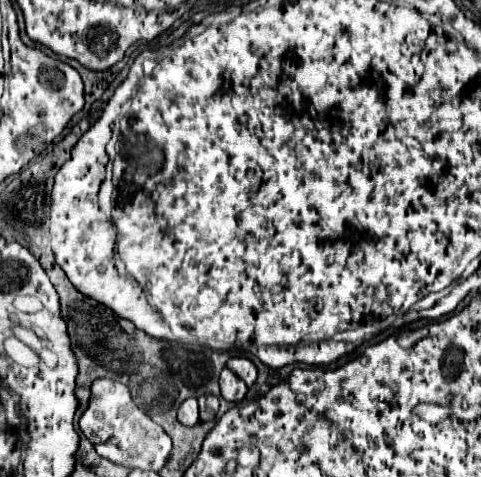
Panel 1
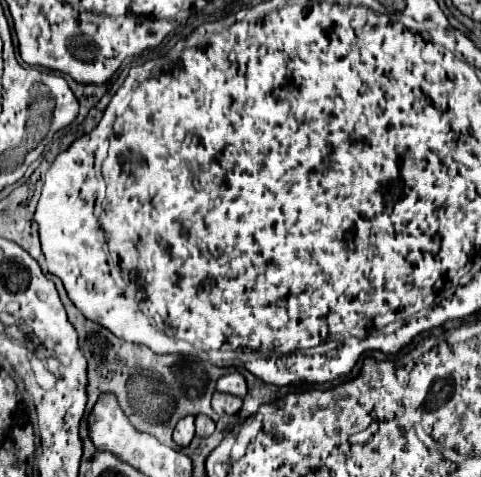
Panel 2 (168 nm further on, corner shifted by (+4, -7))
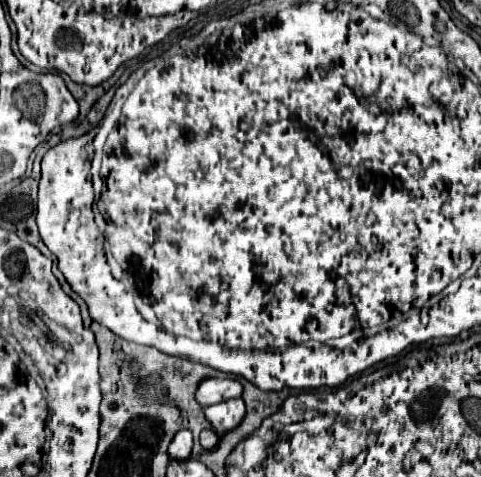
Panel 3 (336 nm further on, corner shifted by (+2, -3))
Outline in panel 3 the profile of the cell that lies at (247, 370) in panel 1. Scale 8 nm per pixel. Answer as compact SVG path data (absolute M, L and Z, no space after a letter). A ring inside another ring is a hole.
M209 378L201 382L197 390L197 402L203 406L211 406L223 400L239 398L243 394L243 386L235 378Z

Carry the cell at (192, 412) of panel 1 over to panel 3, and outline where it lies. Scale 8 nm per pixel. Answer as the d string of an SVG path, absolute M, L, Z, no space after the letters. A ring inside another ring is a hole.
M187 428L179 430L175 434L175 438L173 438L173 442L169 444L169 456L173 456L173 458L189 458L191 448L193 448L191 432Z

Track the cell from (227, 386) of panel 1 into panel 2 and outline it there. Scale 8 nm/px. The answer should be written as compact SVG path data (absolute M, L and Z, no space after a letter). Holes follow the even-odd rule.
M215 392L213 394L213 400L211 400L211 408L219 414L219 416L233 416L239 412L243 400L237 398L237 396L231 396L231 394L219 394Z

